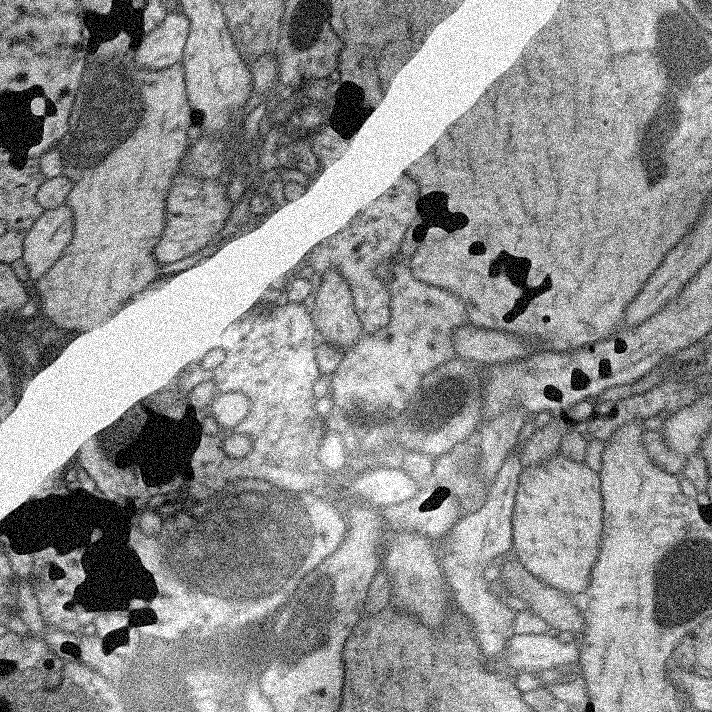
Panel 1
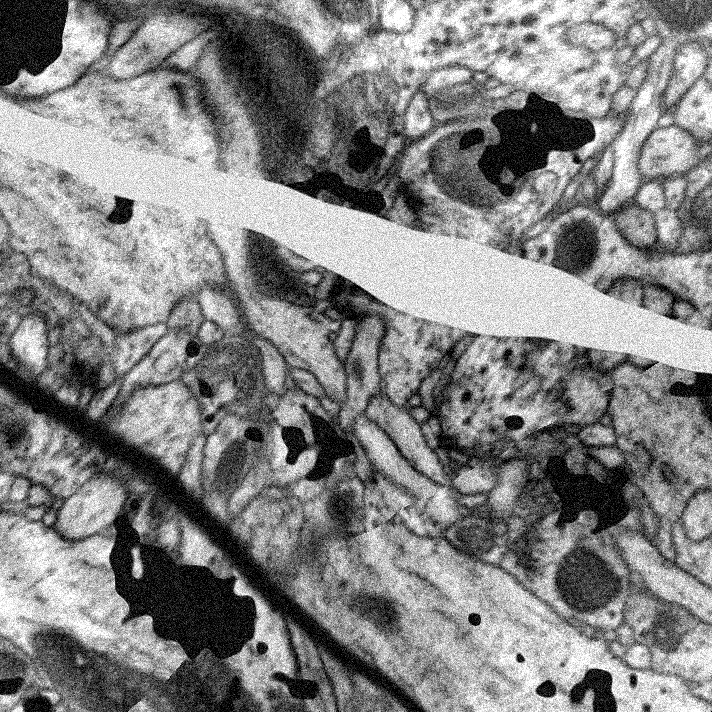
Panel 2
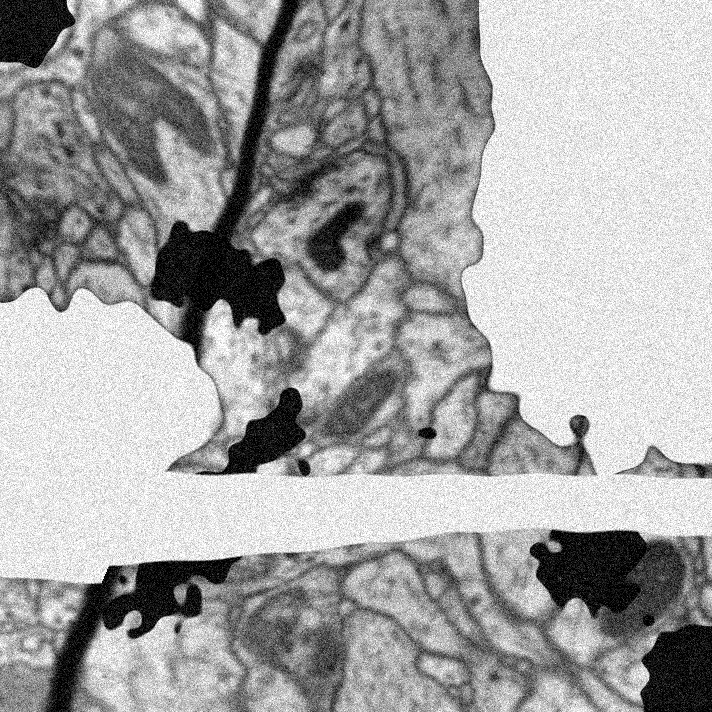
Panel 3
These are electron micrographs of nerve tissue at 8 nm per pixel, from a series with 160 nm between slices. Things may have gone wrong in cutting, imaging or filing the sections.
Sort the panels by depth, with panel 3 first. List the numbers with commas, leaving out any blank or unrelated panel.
3, 1, 2

